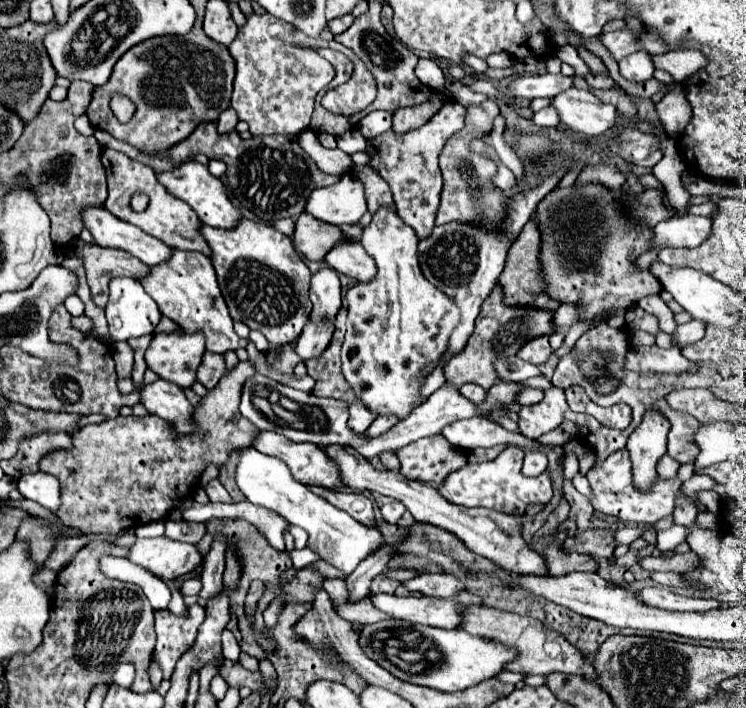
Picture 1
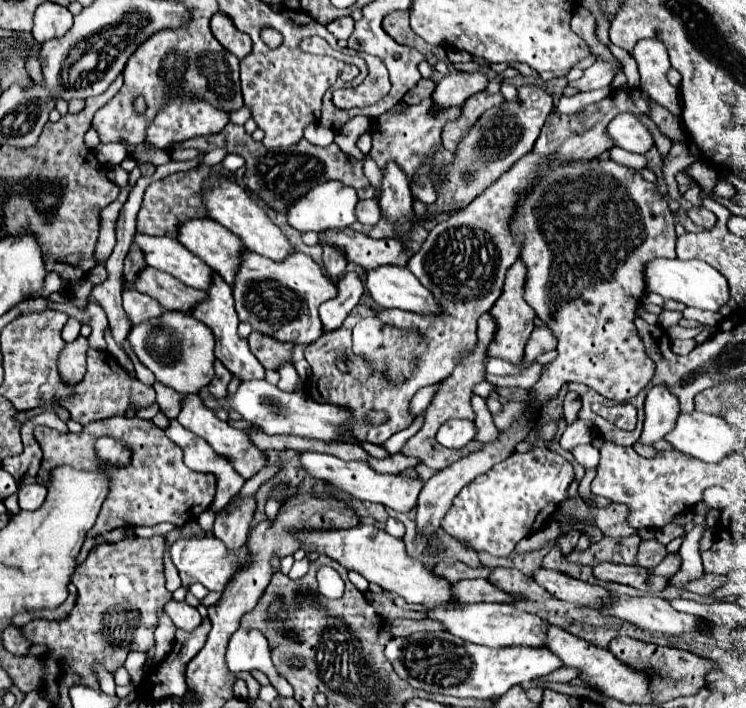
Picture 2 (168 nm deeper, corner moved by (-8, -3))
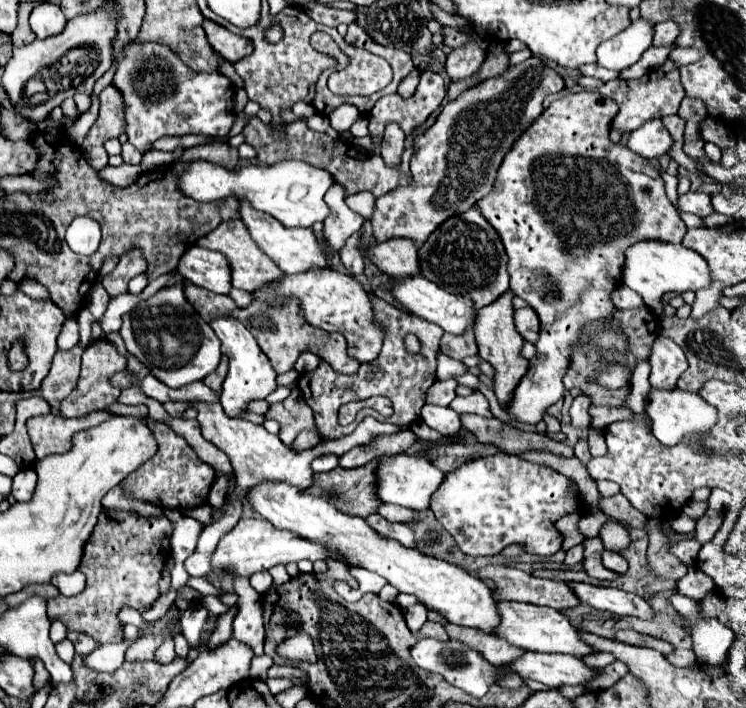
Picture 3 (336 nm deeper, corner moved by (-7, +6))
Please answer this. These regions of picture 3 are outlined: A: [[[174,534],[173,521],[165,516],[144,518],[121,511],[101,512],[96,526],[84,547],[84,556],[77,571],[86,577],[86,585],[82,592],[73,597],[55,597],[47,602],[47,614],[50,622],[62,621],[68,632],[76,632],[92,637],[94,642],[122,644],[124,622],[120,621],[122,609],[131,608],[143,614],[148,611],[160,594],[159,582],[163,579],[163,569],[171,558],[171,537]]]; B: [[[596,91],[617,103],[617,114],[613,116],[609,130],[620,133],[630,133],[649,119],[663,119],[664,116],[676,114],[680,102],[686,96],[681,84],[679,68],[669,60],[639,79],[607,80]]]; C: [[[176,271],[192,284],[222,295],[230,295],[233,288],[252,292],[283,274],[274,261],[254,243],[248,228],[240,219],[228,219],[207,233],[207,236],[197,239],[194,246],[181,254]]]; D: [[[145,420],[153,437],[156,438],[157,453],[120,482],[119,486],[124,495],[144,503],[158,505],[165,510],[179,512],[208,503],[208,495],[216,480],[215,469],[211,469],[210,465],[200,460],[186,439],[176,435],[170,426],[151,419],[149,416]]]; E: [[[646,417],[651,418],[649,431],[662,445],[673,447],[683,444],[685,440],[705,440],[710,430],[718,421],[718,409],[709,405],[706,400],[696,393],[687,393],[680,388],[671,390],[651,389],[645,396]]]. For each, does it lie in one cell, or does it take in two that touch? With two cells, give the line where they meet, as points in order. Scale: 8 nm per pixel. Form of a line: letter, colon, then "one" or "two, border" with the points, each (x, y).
A: one
B: one
C: two, border (194, 244), (218, 250), (223, 254), (230, 271), (232, 288)
D: one
E: one

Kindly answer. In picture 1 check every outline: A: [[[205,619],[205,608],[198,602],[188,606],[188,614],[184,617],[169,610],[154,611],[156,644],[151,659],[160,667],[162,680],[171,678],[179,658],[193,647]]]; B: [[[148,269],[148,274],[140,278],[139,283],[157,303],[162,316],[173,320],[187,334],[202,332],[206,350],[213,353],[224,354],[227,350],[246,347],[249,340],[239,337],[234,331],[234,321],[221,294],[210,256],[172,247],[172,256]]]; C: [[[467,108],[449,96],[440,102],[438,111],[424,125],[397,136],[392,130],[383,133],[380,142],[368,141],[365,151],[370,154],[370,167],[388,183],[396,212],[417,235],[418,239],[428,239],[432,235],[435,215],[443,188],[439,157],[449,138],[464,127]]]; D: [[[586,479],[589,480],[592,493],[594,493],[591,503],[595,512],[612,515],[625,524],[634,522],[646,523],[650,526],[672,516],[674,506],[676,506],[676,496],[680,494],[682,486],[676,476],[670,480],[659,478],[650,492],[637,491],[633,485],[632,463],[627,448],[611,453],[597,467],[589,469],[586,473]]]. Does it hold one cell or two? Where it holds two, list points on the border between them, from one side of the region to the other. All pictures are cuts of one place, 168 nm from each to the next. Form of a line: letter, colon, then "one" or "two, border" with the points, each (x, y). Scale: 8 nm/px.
A: one
B: one
C: one
D: one

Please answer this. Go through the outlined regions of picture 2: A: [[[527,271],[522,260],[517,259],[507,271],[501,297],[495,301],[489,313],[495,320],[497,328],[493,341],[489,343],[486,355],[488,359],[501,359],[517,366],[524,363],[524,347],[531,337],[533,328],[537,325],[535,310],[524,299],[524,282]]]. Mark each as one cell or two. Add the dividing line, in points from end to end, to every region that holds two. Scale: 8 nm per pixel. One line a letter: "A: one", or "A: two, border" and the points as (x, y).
A: one

